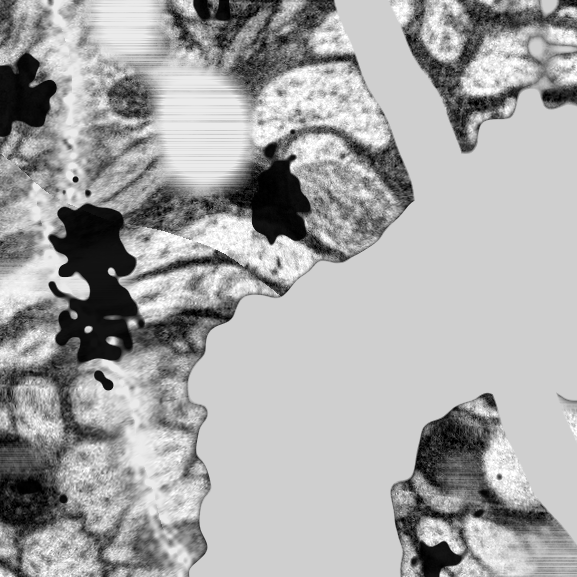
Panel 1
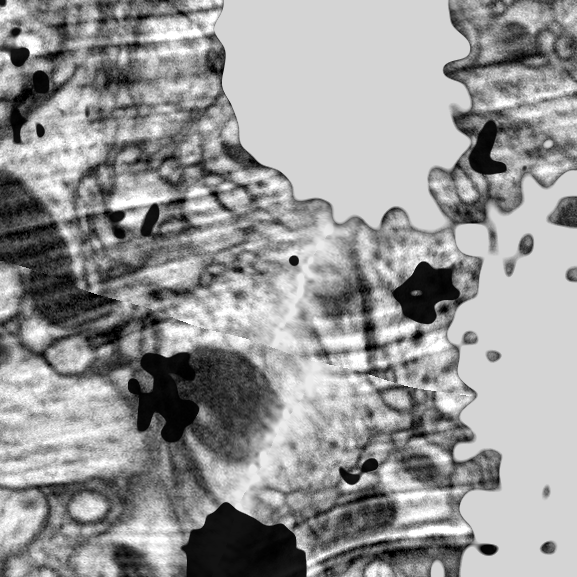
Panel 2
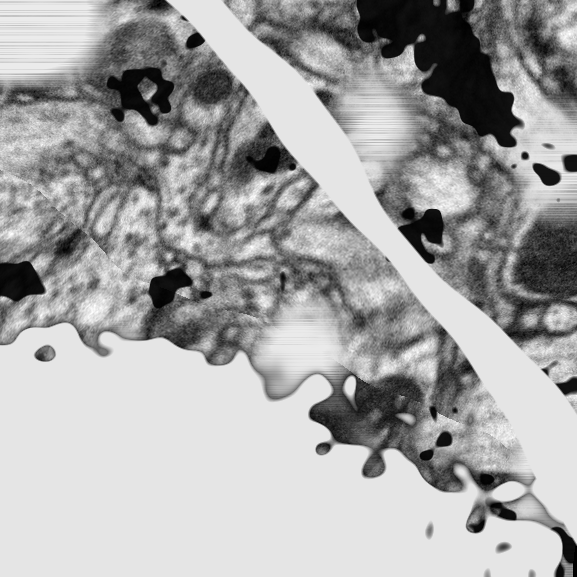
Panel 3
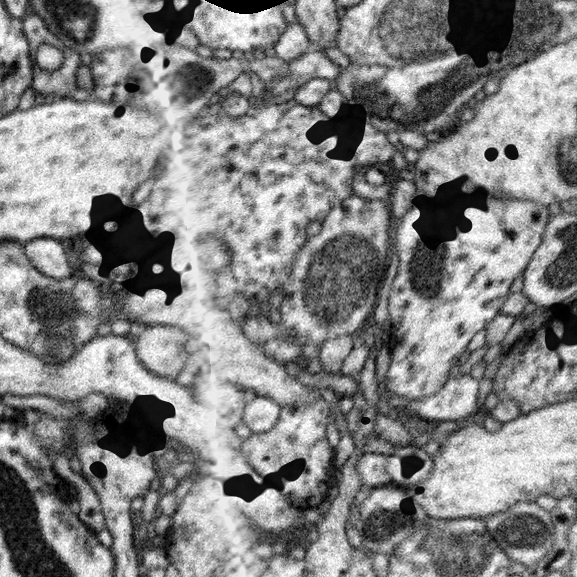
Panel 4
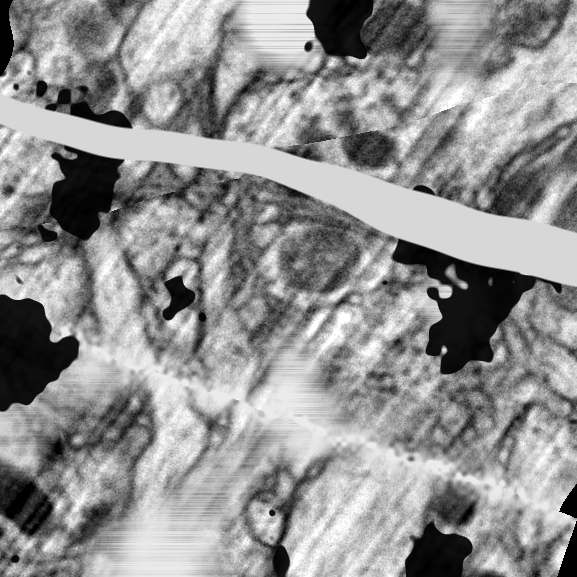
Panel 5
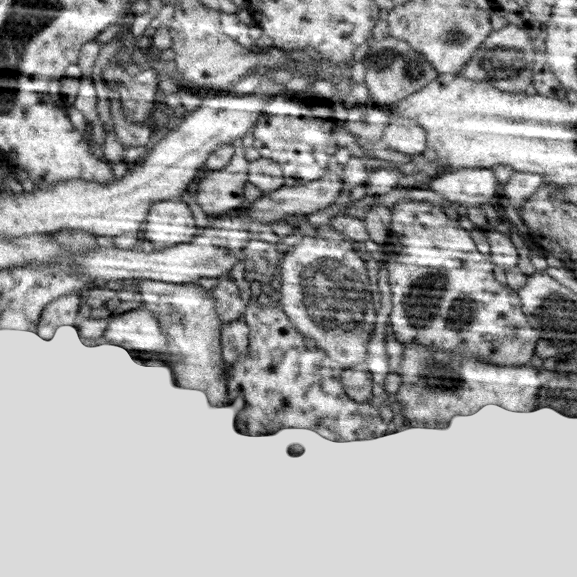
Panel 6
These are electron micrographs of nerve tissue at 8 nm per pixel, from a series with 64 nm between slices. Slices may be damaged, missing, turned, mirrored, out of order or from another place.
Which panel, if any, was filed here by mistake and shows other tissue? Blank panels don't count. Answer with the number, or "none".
1

